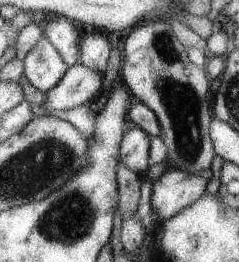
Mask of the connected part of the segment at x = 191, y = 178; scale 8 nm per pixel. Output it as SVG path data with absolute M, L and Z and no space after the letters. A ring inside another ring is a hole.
M173 167L153 184L152 206L161 226L167 220L184 212L205 196L207 182L203 176Z

